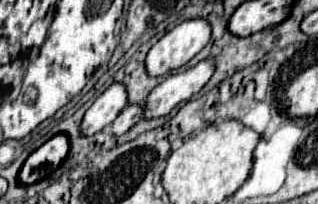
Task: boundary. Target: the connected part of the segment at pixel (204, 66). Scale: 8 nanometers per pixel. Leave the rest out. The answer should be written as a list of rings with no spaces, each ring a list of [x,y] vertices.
[[[201,60],[193,68],[167,76],[145,100],[143,110],[145,118],[159,118],[169,114],[177,104],[187,102],[195,96],[209,80],[211,72],[215,72],[215,64],[211,60]]]

